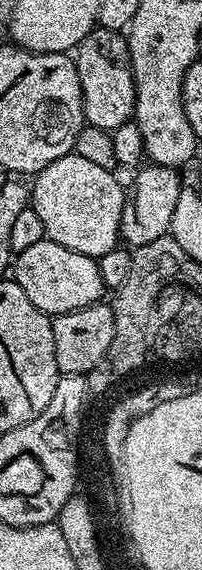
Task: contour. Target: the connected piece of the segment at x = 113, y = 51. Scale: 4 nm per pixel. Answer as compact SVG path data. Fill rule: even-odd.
M95 27L76 49L74 65L80 74L82 115L86 124L113 130L131 123L134 115L134 75L125 35Z

